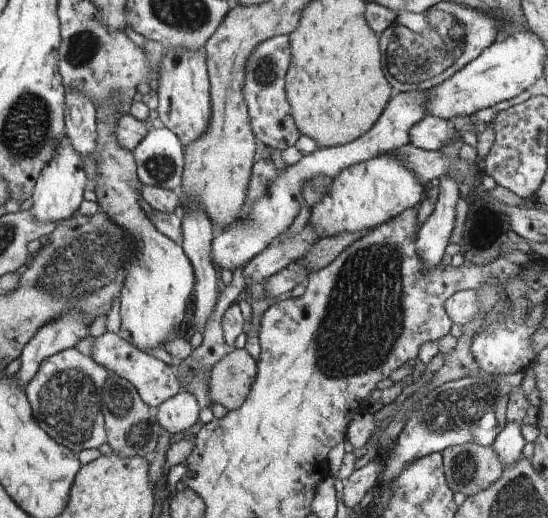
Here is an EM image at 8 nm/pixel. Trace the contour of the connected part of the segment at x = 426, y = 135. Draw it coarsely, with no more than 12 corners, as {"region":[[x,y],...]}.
{"region":[[427,115],[411,129],[411,143],[440,151],[454,138],[451,122]]}

